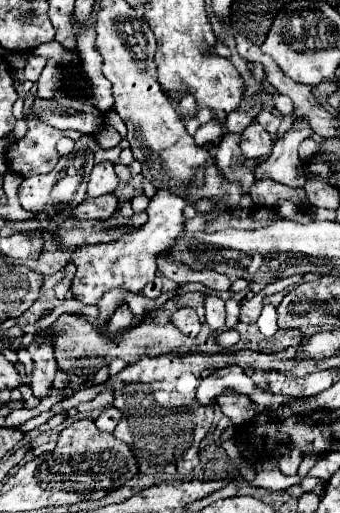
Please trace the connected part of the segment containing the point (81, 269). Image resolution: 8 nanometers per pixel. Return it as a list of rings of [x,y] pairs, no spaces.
[[[159,190],[155,198],[149,202],[149,222],[125,234],[117,242],[109,244],[93,244],[81,246],[73,252],[71,260],[77,266],[77,274],[71,286],[71,298],[79,300],[81,304],[97,304],[105,292],[113,288],[123,288],[133,294],[141,294],[143,288],[153,282],[157,274],[157,254],[173,244],[173,240],[183,232],[183,208],[187,206],[187,196],[171,194],[169,190]]]

